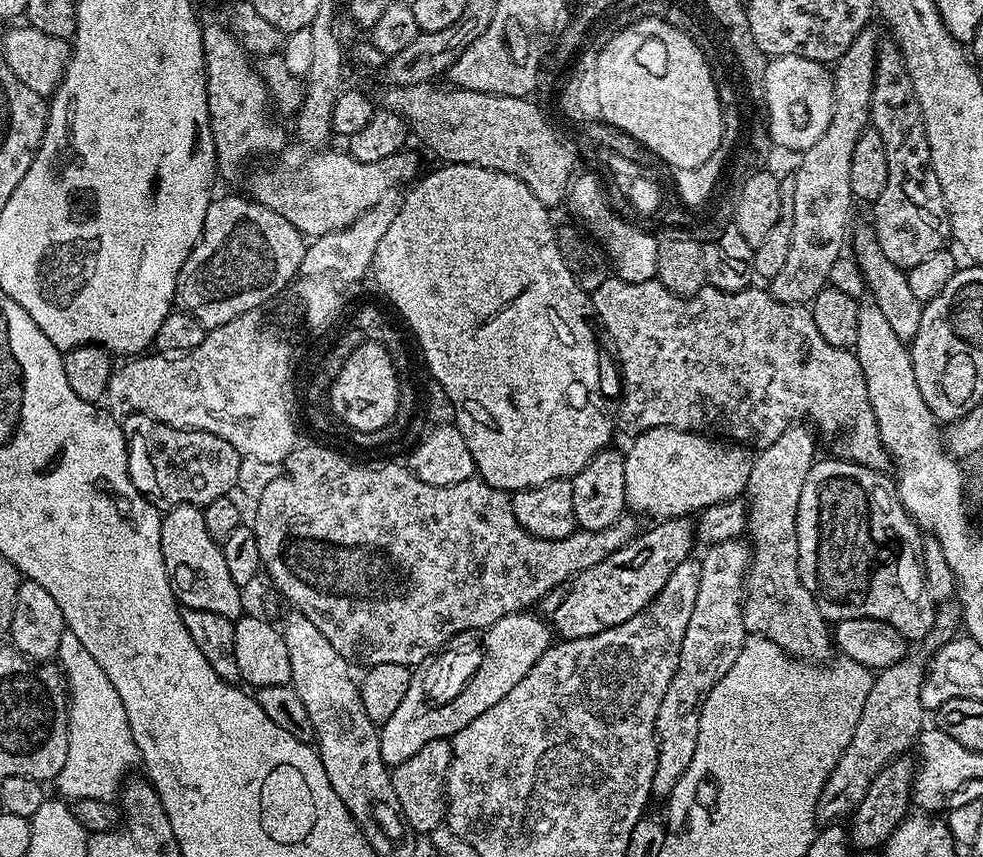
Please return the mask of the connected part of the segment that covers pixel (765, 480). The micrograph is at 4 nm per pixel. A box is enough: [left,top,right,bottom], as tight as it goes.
[744,423,834,662]

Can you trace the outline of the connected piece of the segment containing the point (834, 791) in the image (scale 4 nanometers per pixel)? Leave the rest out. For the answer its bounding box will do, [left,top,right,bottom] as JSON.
[817,654,926,826]

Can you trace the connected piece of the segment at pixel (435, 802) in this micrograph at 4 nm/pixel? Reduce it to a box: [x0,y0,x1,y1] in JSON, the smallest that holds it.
[391,740,452,834]

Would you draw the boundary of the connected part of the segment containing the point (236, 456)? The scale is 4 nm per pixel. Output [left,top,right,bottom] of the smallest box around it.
[122,412,242,510]

